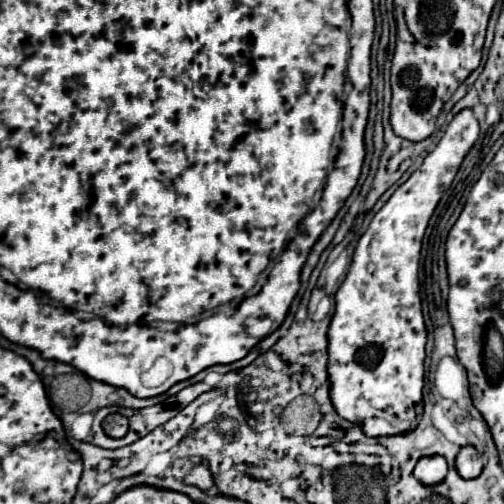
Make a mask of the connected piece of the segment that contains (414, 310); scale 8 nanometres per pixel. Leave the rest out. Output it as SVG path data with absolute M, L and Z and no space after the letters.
M459 111L423 165L371 219L357 243L349 273L335 293L335 313L327 329L329 395L335 411L361 425L367 437L401 435L413 431L421 421L427 341L417 281L421 239L443 191L451 185L477 137L479 123L473 111Z

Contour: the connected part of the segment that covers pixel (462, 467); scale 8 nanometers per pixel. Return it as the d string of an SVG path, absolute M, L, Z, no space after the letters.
M467 445L459 451L455 467L463 479L475 479L483 471L483 461L481 461L481 455L477 453L477 449Z

